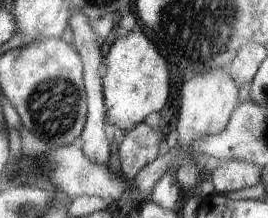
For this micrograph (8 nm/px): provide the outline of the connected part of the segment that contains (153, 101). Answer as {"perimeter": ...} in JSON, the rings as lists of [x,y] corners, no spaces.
{"perimeter":[[[134,30],[122,40],[117,40],[107,56],[105,76],[106,108],[111,130],[121,128],[126,133],[154,112],[164,110],[172,96],[172,74],[170,64],[156,46],[156,42],[144,30]]]}

